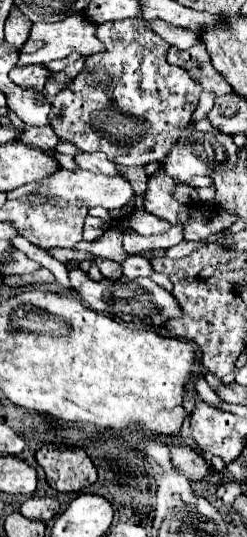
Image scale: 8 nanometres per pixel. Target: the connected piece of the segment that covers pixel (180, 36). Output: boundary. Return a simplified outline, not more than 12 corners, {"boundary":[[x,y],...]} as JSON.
{"boundary":[[164,21],[146,25],[172,47],[190,49],[200,43],[196,33]]}

